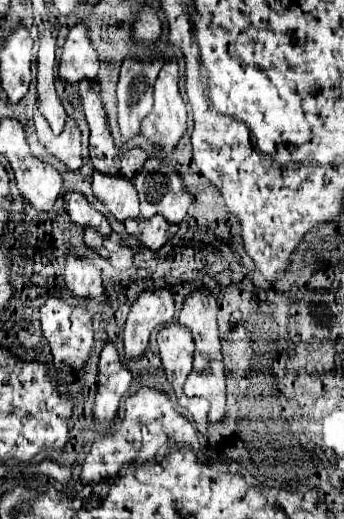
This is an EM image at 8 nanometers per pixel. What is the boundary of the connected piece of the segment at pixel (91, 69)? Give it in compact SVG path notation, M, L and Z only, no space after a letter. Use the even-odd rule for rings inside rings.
M78 22L62 48L62 58L60 58L60 68L58 74L62 80L68 84L76 86L78 80L88 78L90 82L96 78L100 68L100 56L98 50L92 46L88 26L86 22Z

